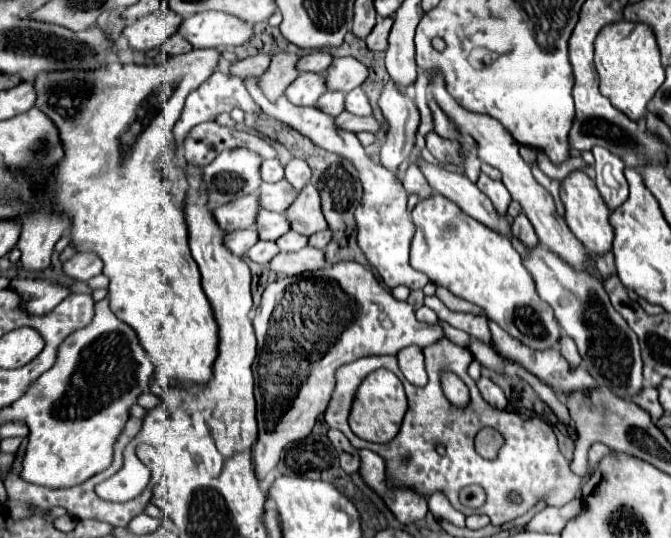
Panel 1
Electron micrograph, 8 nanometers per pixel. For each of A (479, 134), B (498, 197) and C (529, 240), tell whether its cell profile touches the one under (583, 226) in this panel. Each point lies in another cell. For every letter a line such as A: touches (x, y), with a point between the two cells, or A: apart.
A: touches (575, 236)
B: apart
C: apart

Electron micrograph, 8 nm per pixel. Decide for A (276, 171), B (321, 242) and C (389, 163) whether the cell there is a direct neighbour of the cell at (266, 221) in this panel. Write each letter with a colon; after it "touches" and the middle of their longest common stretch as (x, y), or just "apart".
A: apart
B: apart
C: apart

